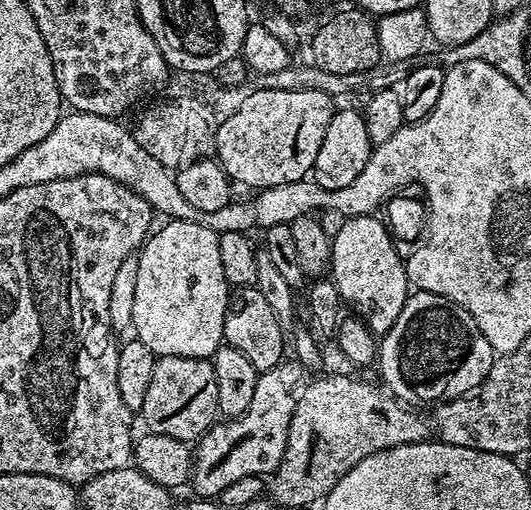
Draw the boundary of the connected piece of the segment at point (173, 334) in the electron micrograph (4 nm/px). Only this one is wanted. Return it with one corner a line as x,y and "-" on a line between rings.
168,220
158,229
159,226
143,242
137,253
139,259
139,266
137,267
137,291
133,291
133,319
131,320
134,336
141,343
145,343
145,347
149,347
149,351
153,351
161,357
214,358
219,346
224,344
223,324
225,323
225,315
227,314
227,306
229,304
229,286
225,275
221,271
219,234
209,231
209,227
201,227
201,223
189,223
188,221

